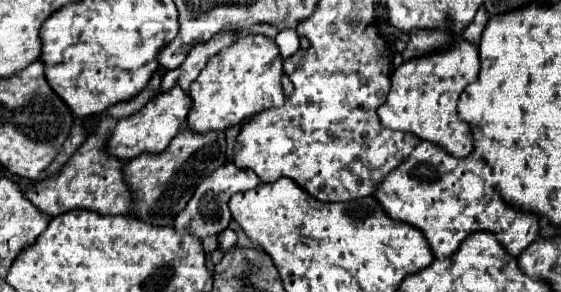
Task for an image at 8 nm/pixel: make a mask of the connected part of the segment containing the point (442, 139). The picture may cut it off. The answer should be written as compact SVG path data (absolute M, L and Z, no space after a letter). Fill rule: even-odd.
M451 34L451 46L435 50L427 56L401 62L391 76L391 92L387 102L377 110L383 126L403 130L419 136L421 140L443 146L449 154L463 158L473 152L471 126L459 118L457 100L467 84L479 76L479 48L465 40L461 34Z

